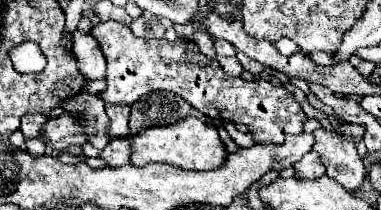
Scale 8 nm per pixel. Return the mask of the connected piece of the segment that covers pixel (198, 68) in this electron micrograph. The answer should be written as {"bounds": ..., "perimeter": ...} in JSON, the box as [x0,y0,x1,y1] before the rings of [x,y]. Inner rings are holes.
{"bounds":[90,22,306,144],"perimeter":[[[102,22],[90,32],[100,44],[108,62],[106,78],[108,88],[98,94],[104,104],[126,104],[130,106],[140,96],[152,90],[168,90],[192,104],[208,118],[230,120],[246,124],[256,144],[282,144],[286,134],[300,134],[306,122],[306,114],[284,86],[274,86],[266,80],[244,80],[234,78],[222,70],[222,66],[204,56],[198,46],[190,40],[178,38],[176,42],[144,40],[130,32],[122,22]]]}

